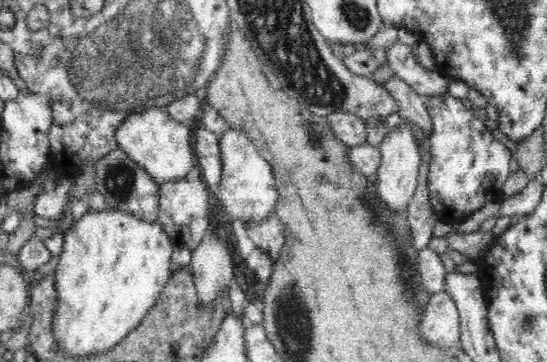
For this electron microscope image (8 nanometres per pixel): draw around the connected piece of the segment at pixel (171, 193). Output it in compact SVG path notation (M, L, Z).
M197 174L159 185L159 213L157 219L164 226L164 232L168 233L172 244L188 246L192 251L198 247L204 234L211 227L212 201L213 197L207 190L207 185Z

